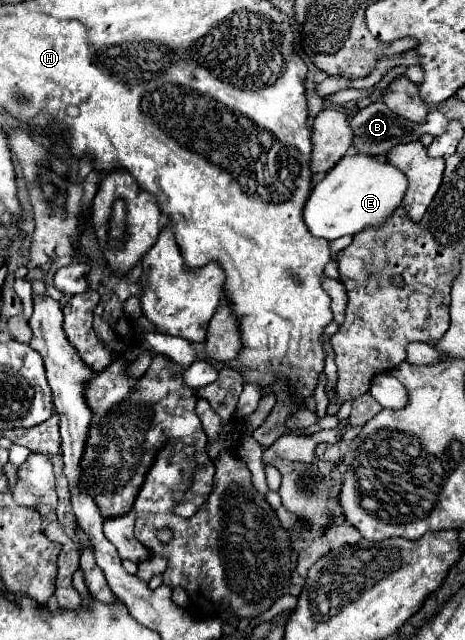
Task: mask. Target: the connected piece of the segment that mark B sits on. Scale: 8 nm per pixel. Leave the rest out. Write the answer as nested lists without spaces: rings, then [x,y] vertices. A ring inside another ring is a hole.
[[[374,102],[366,108],[362,108],[356,116],[352,116],[350,124],[352,124],[352,130],[354,130],[354,148],[356,152],[368,152],[368,154],[386,154],[390,148],[398,146],[398,144],[404,144],[404,142],[412,142],[412,140],[418,140],[422,134],[434,134],[434,136],[440,136],[446,126],[448,126],[448,118],[444,114],[444,110],[440,110],[438,106],[432,106],[430,108],[430,114],[428,114],[428,120],[424,124],[416,124],[416,122],[410,122],[410,120],[404,120],[404,118],[398,118],[384,102]]]

